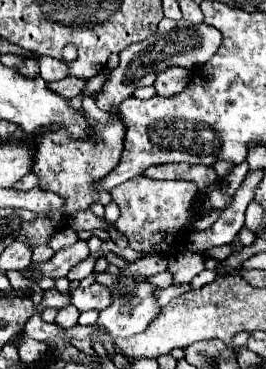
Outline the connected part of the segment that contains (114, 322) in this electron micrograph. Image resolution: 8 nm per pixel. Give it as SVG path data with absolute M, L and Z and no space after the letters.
M120 276L120 284L112 288L114 290L114 302L112 306L108 306L106 310L100 312L98 316L98 326L100 330L94 332L92 342L102 342L102 332L110 334L110 338L130 338L134 334L140 334L146 330L146 326L154 320L156 312L160 312L160 306L154 298L154 286L150 286L146 280L132 280L132 278L122 278Z

